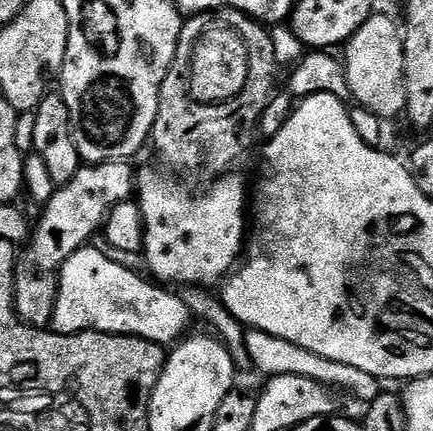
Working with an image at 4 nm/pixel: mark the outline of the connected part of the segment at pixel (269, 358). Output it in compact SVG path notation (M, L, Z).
M186 286L180 297L187 305L192 316L207 323L214 334L223 341L241 339L245 335L245 351L249 359L265 374L265 377L274 375L290 375L291 377L307 377L311 381L323 384L324 387L346 391L354 395L362 405L368 405L383 394L382 380L371 377L371 373L363 373L363 369L355 369L355 365L343 365L339 361L327 361L327 357L319 357L319 353L311 353L311 349L303 349L303 345L291 345L291 341L283 341L283 337L271 337L266 331L246 330L234 315L226 309L220 298L208 288Z

